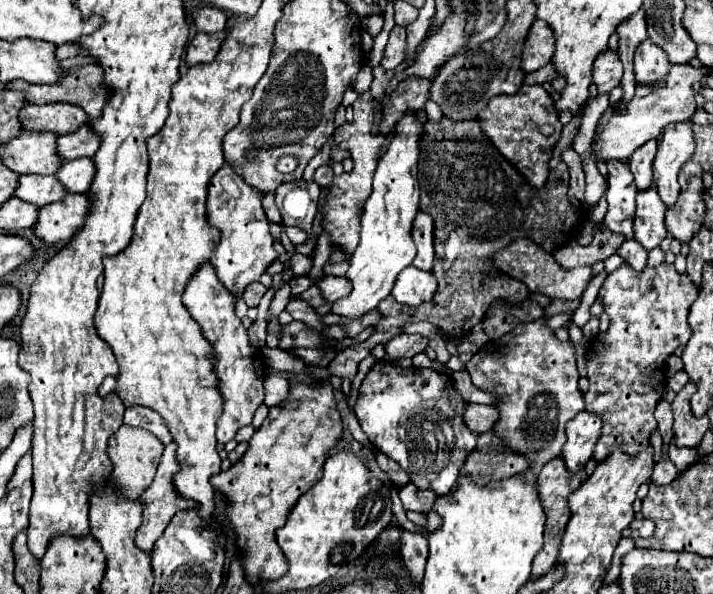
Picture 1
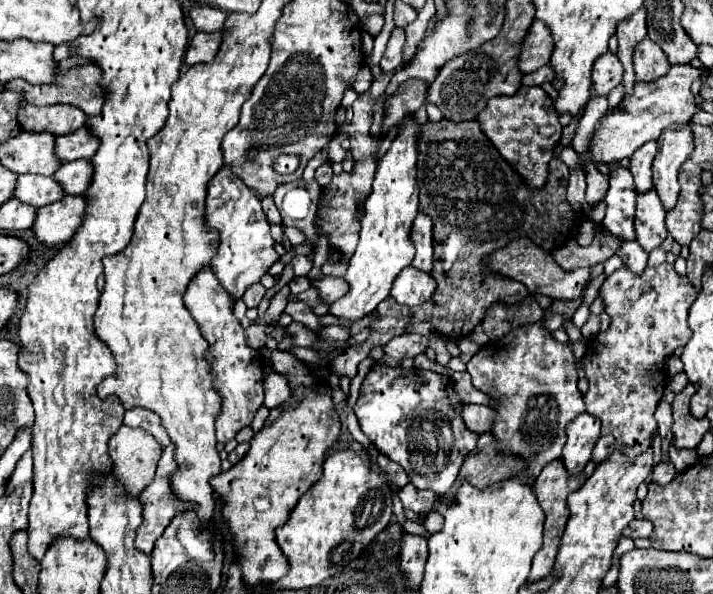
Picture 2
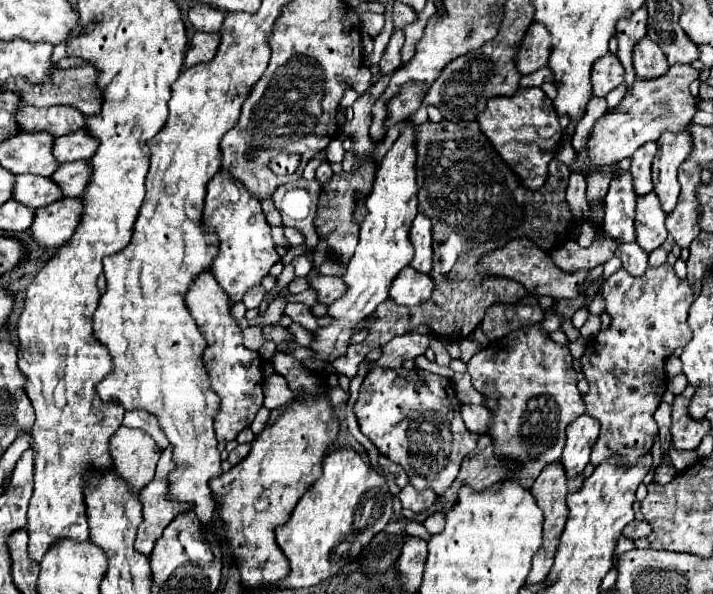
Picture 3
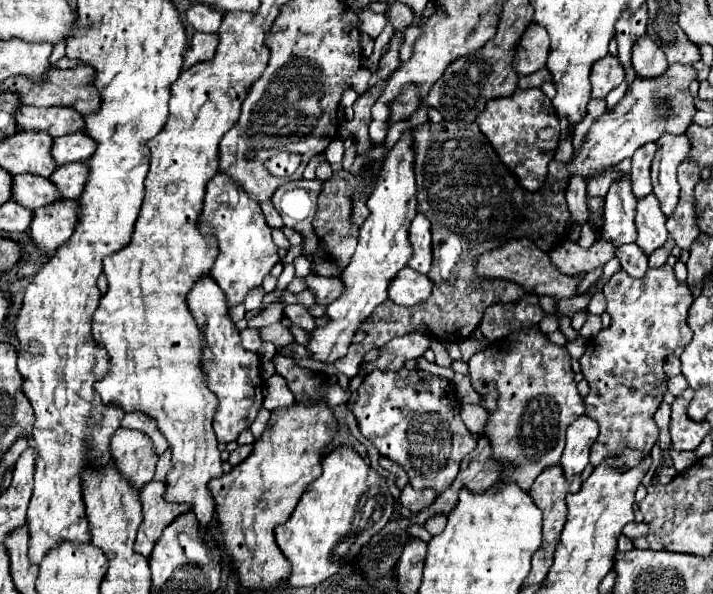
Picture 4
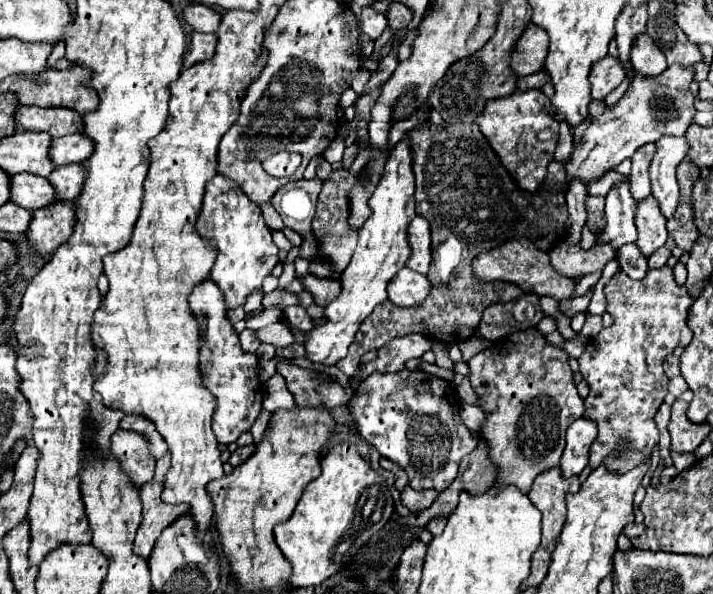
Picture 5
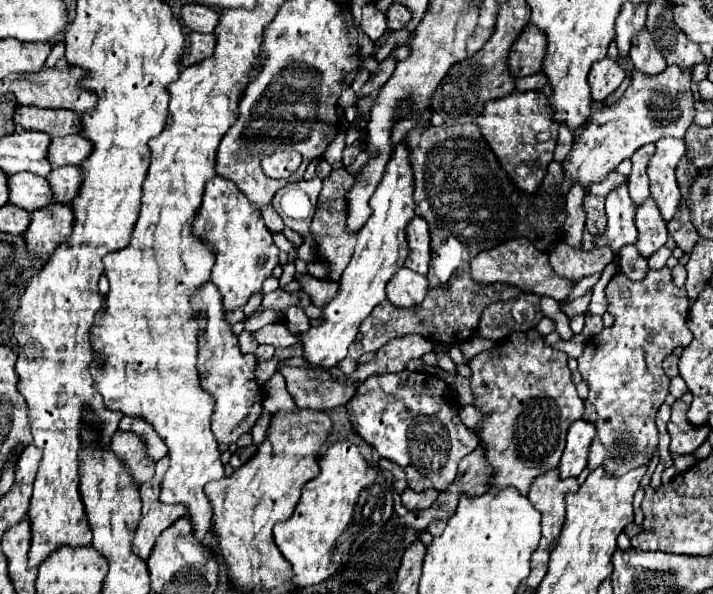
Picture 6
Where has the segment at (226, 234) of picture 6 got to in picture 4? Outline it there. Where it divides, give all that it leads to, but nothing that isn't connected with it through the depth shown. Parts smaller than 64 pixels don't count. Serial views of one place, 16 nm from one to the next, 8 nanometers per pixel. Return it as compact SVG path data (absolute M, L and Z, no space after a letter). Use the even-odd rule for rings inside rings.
M216 174L206 184L204 208L200 214L200 230L206 236L216 236L218 258L212 266L212 278L222 288L228 306L234 308L244 304L244 296L262 286L262 280L270 274L278 258L278 248L272 242L270 228L264 220L260 204L254 202L240 186L232 184L226 174Z

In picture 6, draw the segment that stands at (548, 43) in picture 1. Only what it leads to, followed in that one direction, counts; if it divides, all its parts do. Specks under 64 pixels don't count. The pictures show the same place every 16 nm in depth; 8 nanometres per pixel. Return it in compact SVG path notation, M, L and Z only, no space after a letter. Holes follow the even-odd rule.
M526 26L524 32L516 38L516 44L514 44L512 52L510 52L508 70L516 78L536 74L540 70L540 66L542 66L544 54L546 54L544 34L534 26Z

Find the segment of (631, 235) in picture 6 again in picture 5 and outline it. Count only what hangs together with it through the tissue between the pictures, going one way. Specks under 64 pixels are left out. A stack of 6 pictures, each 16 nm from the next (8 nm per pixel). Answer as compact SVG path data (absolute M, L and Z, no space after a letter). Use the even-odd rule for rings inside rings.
M628 180L614 186L610 194L606 196L606 228L600 236L596 236L596 242L610 244L614 252L624 246L636 242L636 226L634 226L634 214L636 204L630 196Z

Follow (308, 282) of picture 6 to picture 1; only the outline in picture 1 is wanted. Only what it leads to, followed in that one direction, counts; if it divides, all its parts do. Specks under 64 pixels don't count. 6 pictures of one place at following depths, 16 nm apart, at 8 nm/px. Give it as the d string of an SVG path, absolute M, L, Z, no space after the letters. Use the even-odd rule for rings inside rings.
M322 276L316 286L320 288L320 294L326 302L336 302L340 296L348 296L348 280L338 276Z

